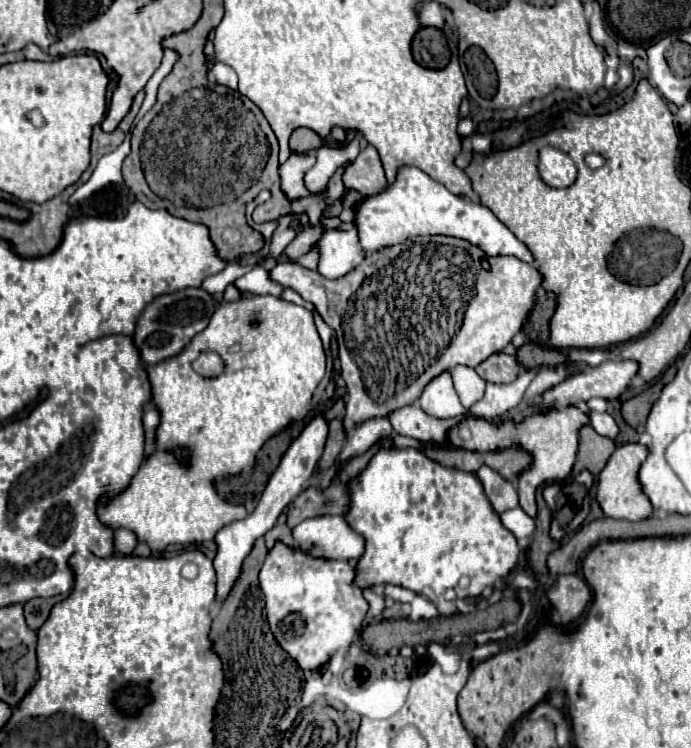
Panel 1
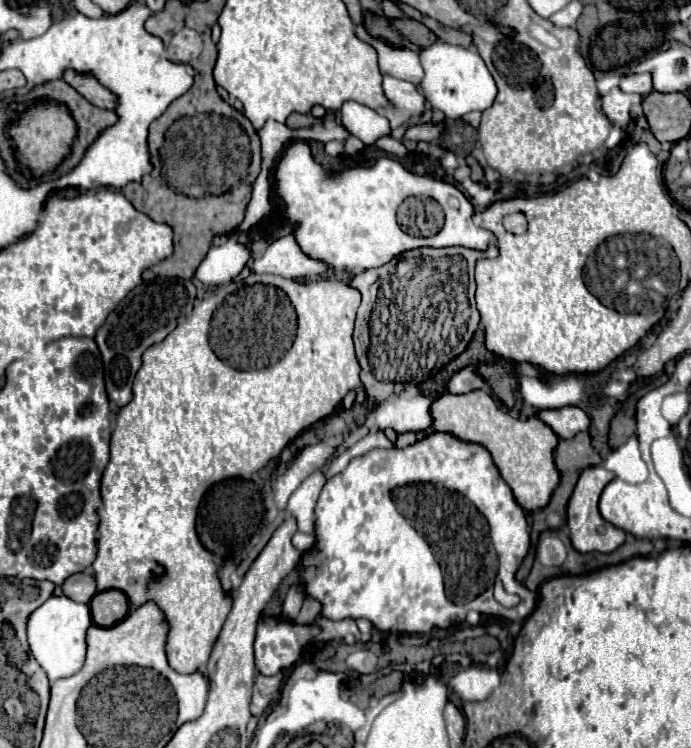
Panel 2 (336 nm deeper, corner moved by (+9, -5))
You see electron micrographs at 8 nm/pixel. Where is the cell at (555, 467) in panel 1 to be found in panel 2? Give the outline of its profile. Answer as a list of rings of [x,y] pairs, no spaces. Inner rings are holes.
[[[474,390],[466,394],[442,394],[430,406],[430,414],[434,416],[434,424],[424,432],[408,432],[400,434],[394,442],[396,448],[404,448],[414,444],[416,440],[424,438],[432,432],[450,432],[464,442],[474,442],[484,446],[490,454],[494,464],[498,466],[502,478],[514,492],[516,502],[524,510],[540,510],[550,502],[554,488],[560,482],[560,474],[554,466],[554,450],[558,444],[558,436],[546,428],[538,418],[530,420],[516,420],[508,412],[500,410],[490,394],[484,390]]]

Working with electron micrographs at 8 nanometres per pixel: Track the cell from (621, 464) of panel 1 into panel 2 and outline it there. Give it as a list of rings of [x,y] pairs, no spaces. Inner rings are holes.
[[[590,466],[586,468],[580,478],[578,478],[578,484],[568,500],[568,510],[566,510],[566,526],[570,530],[570,540],[572,540],[572,546],[580,552],[580,554],[588,554],[588,552],[602,552],[602,554],[610,554],[614,552],[626,538],[626,534],[612,526],[610,522],[606,522],[600,512],[598,512],[598,498],[600,498],[600,492],[604,490],[604,486],[614,480],[614,474],[604,470],[602,466]]]

